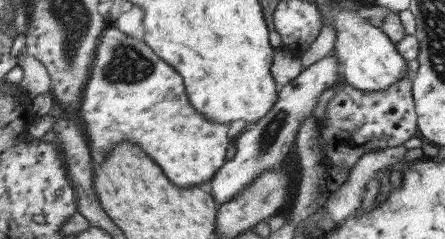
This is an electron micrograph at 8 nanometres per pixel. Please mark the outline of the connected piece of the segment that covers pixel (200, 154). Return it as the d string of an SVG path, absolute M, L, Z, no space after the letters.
M112 26L101 33L97 42L96 56L84 90L81 117L86 126L89 144L103 152L106 158L116 144L129 142L140 146L174 182L176 186L190 186L208 182L224 164L224 156L231 139L228 138L230 124L216 124L206 120L200 112L196 112L188 102L188 95L176 69L161 59L144 41L128 36Z

